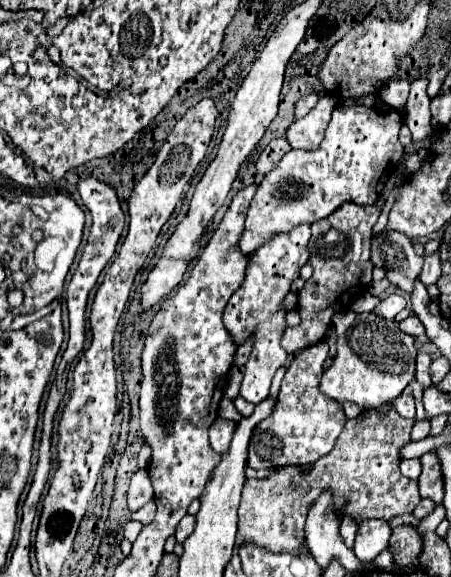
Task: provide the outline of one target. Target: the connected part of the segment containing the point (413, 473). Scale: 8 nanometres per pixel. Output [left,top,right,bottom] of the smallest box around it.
[401,459,421,479]

